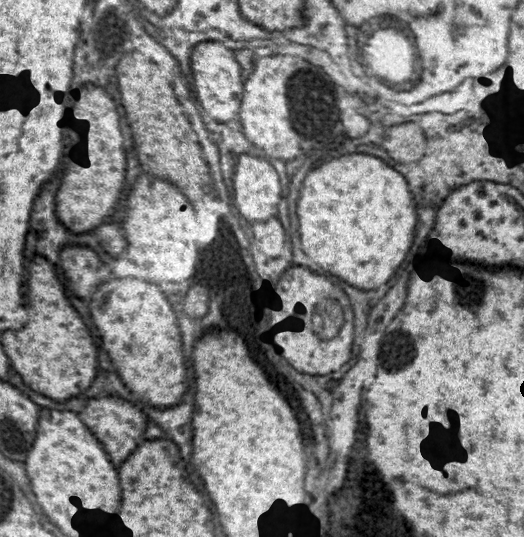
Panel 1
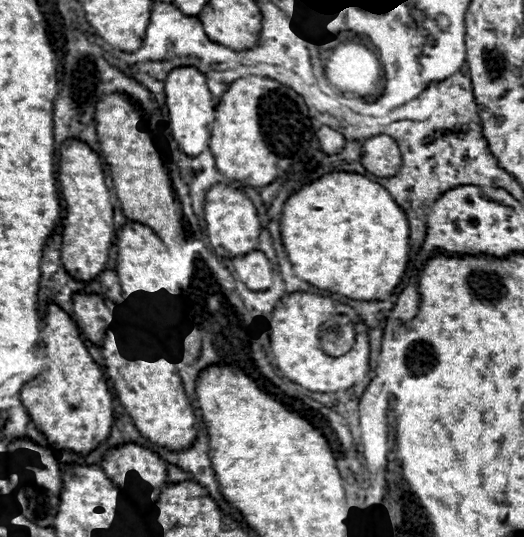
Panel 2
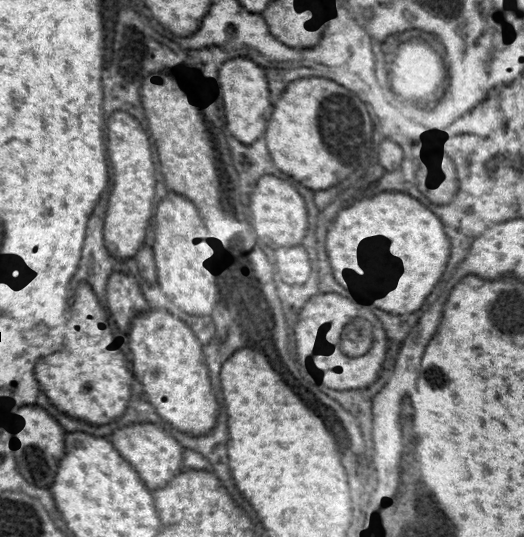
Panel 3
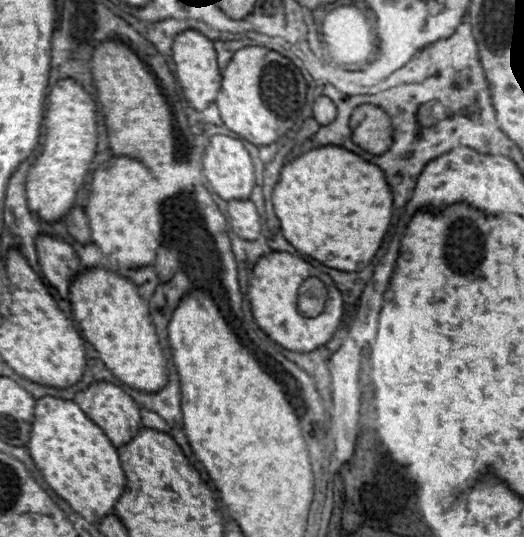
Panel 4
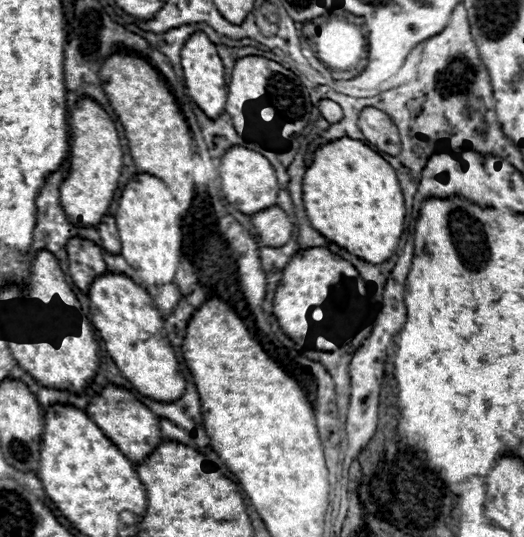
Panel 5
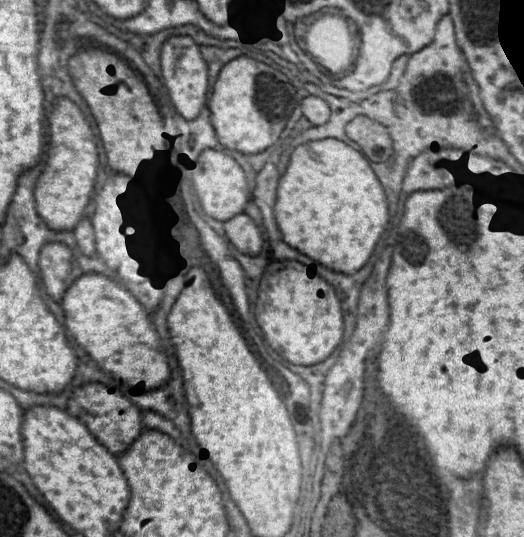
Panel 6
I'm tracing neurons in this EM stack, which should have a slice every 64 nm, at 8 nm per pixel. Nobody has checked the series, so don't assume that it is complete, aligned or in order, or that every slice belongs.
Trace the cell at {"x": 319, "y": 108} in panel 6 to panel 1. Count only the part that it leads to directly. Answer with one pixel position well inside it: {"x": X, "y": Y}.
{"x": 356, "y": 126}

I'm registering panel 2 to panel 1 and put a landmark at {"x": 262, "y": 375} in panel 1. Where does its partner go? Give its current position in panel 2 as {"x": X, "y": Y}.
{"x": 278, "y": 406}

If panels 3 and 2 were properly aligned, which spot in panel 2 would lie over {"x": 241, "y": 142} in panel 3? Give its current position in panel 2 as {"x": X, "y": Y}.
{"x": 188, "y": 153}

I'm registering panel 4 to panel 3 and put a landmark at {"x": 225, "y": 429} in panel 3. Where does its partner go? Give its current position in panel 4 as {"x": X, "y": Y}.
{"x": 179, "y": 393}

